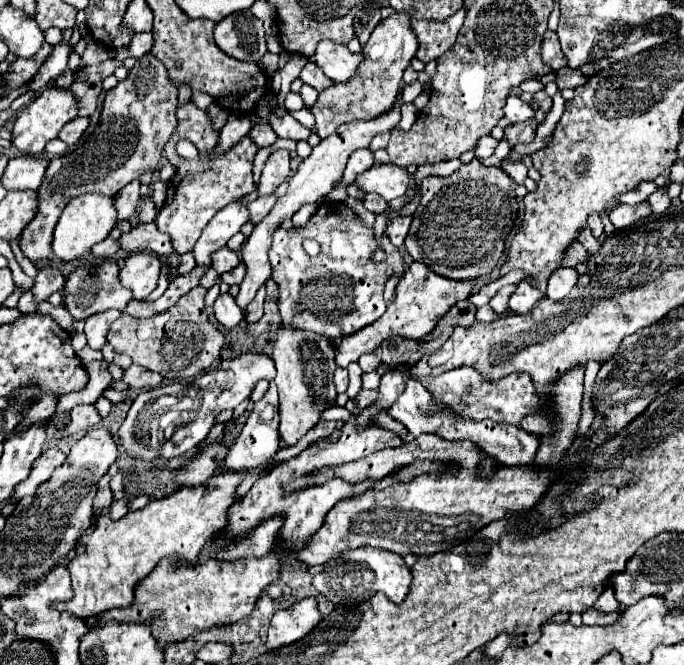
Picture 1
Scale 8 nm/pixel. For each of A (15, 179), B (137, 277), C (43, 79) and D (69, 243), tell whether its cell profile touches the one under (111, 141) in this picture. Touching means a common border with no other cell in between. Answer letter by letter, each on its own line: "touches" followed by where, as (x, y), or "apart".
A: touches (45, 173)
B: apart
C: apart
D: touches (65, 206)

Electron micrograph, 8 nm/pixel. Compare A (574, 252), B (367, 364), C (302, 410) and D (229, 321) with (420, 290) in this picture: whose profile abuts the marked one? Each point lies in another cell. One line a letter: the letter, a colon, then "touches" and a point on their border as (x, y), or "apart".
A: apart
B: touches (367, 352)
C: touches (334, 355)
D: apart

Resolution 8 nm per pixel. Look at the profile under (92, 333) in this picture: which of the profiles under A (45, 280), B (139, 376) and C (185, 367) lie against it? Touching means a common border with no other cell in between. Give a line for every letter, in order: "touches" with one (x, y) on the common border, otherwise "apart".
A: apart
B: apart
C: touches (110, 326)

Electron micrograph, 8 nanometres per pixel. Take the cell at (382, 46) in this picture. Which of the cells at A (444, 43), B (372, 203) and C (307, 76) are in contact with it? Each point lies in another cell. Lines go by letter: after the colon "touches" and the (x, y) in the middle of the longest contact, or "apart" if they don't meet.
A: touches (414, 37)
B: apart
C: touches (327, 87)

